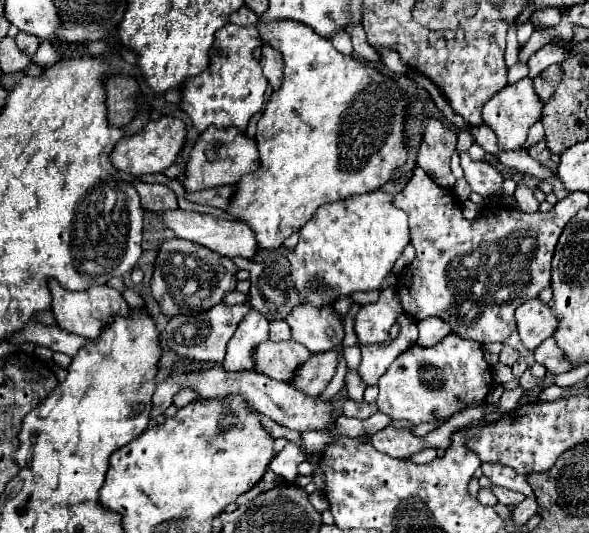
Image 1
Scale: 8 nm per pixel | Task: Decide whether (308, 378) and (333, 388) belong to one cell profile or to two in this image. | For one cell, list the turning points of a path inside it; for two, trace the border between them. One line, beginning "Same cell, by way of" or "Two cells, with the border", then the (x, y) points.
Two cells, with the border (320, 393), (326, 389), (336, 374), (339, 356), (336, 349)

